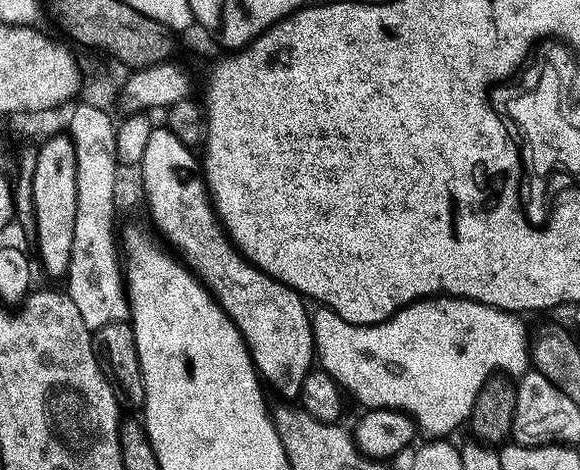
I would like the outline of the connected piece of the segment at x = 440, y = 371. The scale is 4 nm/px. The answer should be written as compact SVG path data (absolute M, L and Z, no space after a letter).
M432 298L420 300L418 304L410 304L407 308L402 308L391 320L386 320L383 324L373 326L357 326L345 322L332 308L320 307L313 316L313 327L315 330L315 350L318 363L322 371L329 373L339 387L343 389L348 397L360 400L367 410L386 410L388 412L401 412L405 416L411 417L415 421L418 431L427 435L427 438L451 438L451 435L459 427L466 425L470 421L477 398L481 390L496 374L502 374L507 378L518 378L528 372L533 364L533 340L527 337L527 328L522 324L520 317L514 312L502 312L496 308L490 308L484 304L478 304L475 300L460 300L458 298Z

